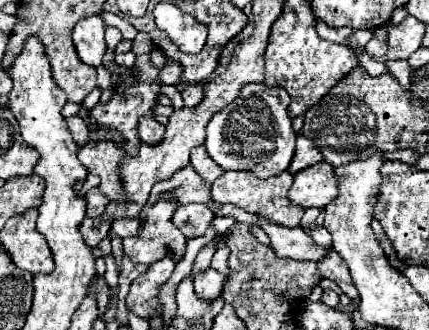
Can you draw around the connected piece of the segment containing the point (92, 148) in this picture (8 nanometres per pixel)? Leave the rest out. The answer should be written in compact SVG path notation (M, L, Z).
M88 141L86 147L78 149L78 159L82 165L98 175L102 179L100 189L106 193L110 199L124 199L124 189L122 189L122 179L120 179L120 161L124 157L122 149L116 149L114 143L94 143Z

